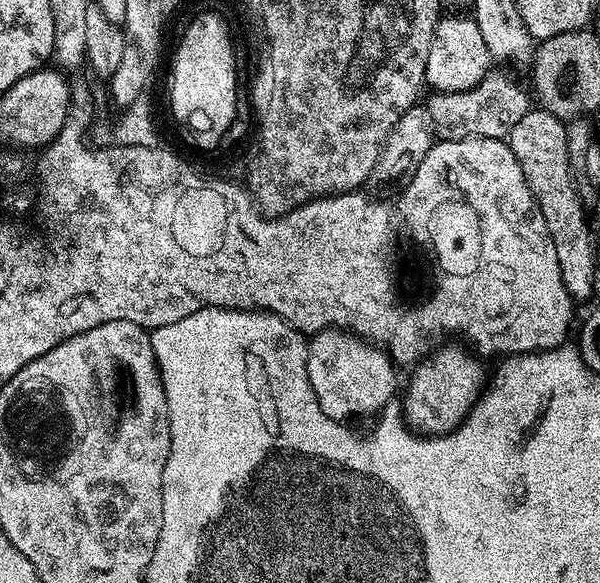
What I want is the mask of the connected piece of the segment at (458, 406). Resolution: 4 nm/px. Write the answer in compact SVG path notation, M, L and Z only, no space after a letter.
M446 345L436 348L426 360L414 366L412 373L415 374L407 385L407 394L401 397L403 420L423 435L451 432L467 417L485 388L484 362L474 352L466 353L459 345Z

